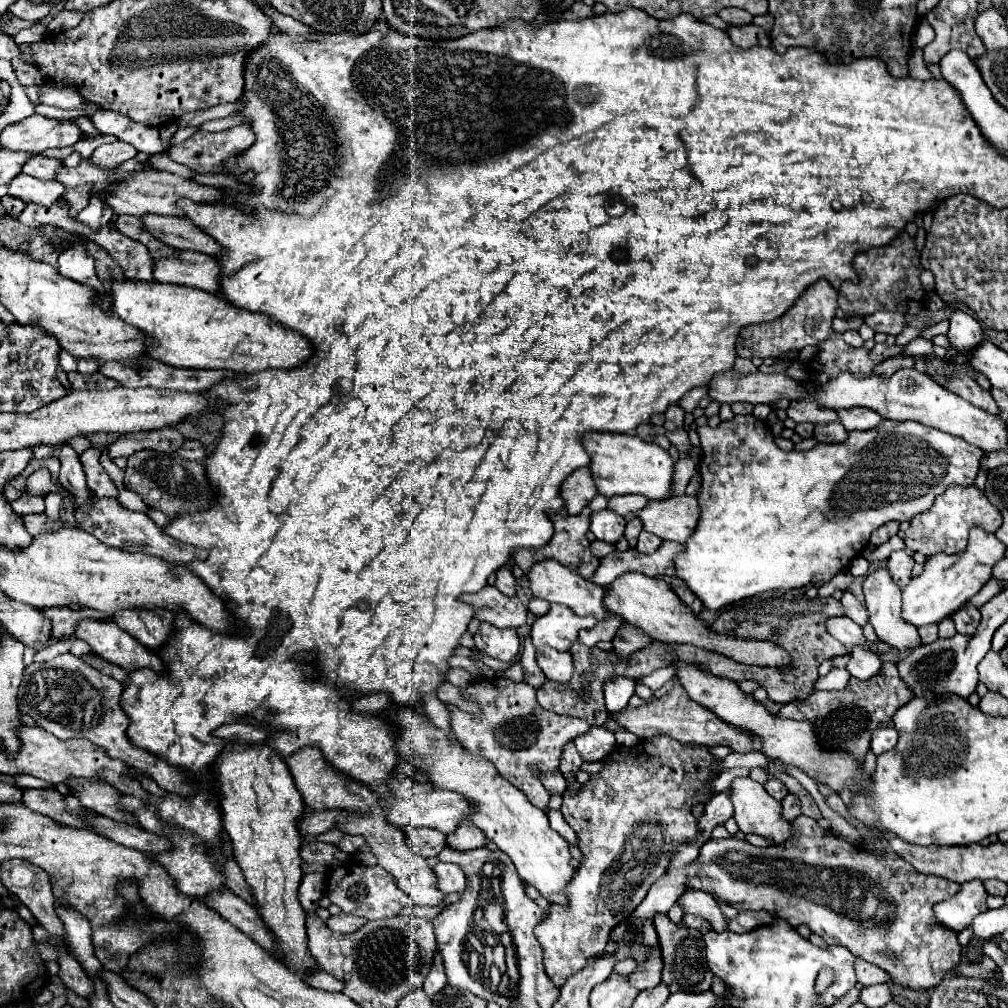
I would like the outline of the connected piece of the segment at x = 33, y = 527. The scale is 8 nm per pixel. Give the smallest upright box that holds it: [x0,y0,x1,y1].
[23,514,61,536]

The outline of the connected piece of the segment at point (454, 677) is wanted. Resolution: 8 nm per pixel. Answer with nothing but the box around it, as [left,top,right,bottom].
[445,668,473,688]

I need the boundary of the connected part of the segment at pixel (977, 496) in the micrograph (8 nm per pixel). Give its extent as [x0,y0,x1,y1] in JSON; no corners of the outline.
[905,484,1001,558]

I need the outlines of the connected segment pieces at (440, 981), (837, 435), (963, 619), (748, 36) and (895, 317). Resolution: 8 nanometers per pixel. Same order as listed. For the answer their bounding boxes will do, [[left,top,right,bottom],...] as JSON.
[[423,954,447,998],[813,422,849,444],[951,602,981,634],[727,24,769,48],[865,312,905,334]]

